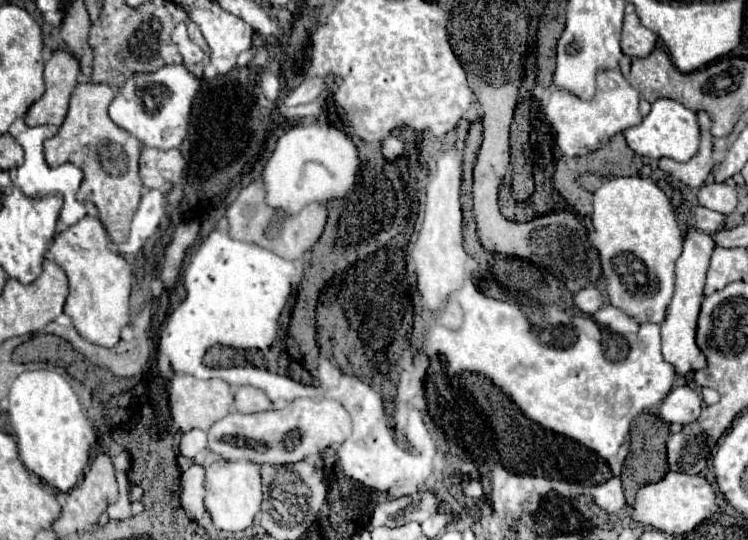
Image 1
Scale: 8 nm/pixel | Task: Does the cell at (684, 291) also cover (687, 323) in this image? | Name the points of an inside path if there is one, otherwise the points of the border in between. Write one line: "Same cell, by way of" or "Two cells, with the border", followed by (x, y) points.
Same cell, by way of (677, 306), (684, 324)

